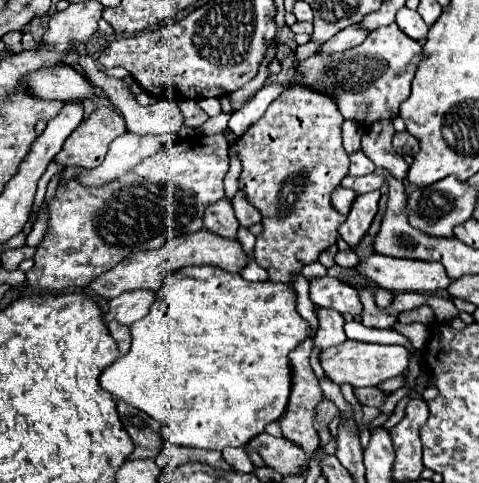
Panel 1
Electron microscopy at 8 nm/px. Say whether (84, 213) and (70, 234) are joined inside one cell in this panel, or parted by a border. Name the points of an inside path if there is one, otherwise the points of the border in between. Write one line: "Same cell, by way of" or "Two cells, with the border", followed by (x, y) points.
Same cell, by way of (75, 221)

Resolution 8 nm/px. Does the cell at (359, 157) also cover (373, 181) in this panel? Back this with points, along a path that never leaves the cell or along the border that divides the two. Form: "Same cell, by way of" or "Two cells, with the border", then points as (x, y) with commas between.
Two cells, with the border (349, 175), (353, 177), (360, 177), (363, 175), (375, 173)

